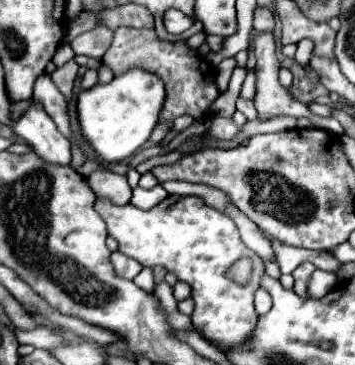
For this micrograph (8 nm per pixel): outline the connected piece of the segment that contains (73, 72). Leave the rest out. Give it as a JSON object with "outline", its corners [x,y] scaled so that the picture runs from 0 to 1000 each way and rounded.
{"outline":[[[194,164],[183,181],[161,186],[161,192],[144,203],[155,236],[161,236],[183,263],[189,263],[189,274],[200,268],[206,225],[211,225],[211,214],[217,214],[217,186],[223,186],[223,175],[217,175],[211,164]]]}

